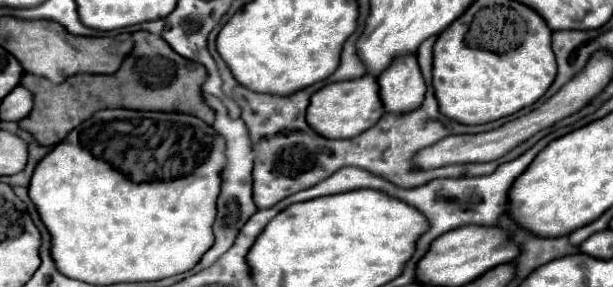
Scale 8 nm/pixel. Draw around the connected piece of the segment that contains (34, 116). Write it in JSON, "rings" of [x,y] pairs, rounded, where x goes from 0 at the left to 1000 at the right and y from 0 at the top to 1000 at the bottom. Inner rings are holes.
{"rings":[[[223,108],[217,115],[220,164],[214,192],[201,213],[197,240],[184,261],[145,261],[145,254],[126,254],[103,289],[83,289],[73,268],[57,268],[51,254],[41,254],[34,268],[34,296],[54,317],[57,331],[57,373],[51,401],[31,422],[38,449],[44,449],[67,505],[83,512],[90,498],[100,498],[109,470],[109,456],[119,456],[132,422],[145,415],[162,380],[220,380],[220,387],[299,387],[308,401],[325,401],[331,422],[347,429],[351,387],[334,359],[331,345],[331,289],[338,275],[338,240],[331,240],[328,220],[315,220],[295,192],[285,192],[285,178],[276,164],[266,129]],[[93,366],[93,449],[90,449],[90,380]],[[93,456],[93,484],[90,484]]]}

